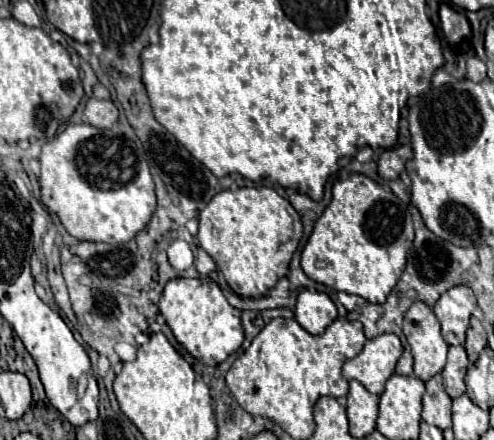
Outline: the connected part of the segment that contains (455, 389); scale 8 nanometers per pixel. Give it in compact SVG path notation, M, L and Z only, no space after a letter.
M449 346L447 364L443 368L443 384L451 398L457 398L465 392L465 372L467 372L467 354L463 346Z

